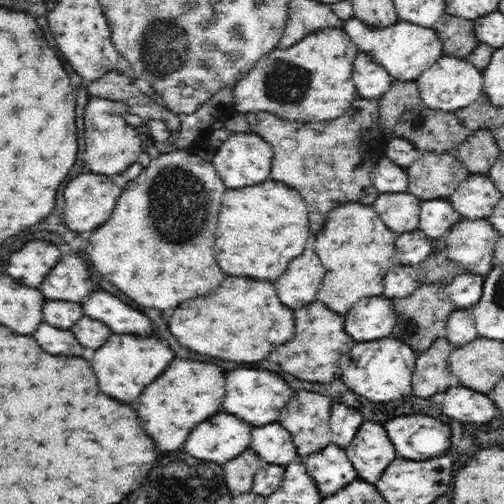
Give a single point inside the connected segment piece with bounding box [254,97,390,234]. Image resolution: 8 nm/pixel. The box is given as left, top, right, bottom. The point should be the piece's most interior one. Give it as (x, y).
(329, 163)

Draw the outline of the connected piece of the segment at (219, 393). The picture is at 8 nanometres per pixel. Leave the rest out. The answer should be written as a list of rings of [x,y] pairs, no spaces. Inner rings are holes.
[[[174,358],[138,398],[138,418],[160,450],[178,450],[194,426],[220,412],[224,402],[224,372],[216,364]]]

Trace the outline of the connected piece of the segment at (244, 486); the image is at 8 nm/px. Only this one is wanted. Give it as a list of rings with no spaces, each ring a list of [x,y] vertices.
[[[248,447],[222,465],[225,483],[231,497],[252,491],[253,478],[261,462],[261,458],[254,452],[254,449]]]

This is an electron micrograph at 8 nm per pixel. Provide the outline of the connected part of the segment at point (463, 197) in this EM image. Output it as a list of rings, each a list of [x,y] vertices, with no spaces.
[[[470,174],[448,200],[464,219],[486,219],[503,193],[498,191],[489,174]]]

